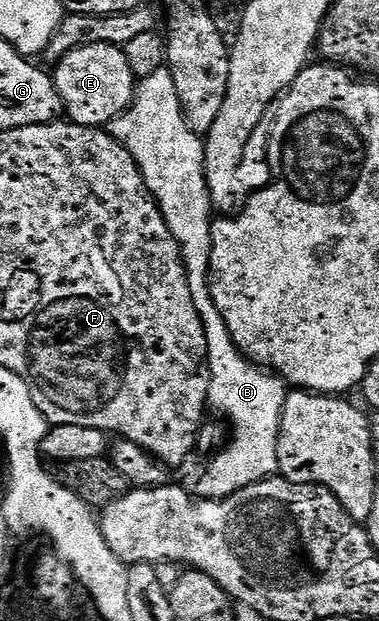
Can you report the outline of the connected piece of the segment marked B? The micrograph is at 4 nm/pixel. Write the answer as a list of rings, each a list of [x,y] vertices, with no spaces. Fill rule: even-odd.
[[[167,70],[154,72],[149,78],[143,79],[136,90],[132,105],[124,113],[118,115],[106,127],[109,134],[114,136],[134,156],[138,168],[144,177],[146,188],[152,193],[152,199],[160,206],[162,216],[172,233],[172,239],[180,246],[180,257],[188,273],[188,287],[192,293],[191,309],[200,313],[200,319],[206,332],[208,344],[208,363],[210,364],[210,392],[208,405],[214,411],[221,410],[232,421],[232,439],[228,447],[208,466],[208,471],[200,478],[199,497],[204,500],[213,498],[229,498],[238,492],[260,482],[263,478],[273,477],[279,471],[278,464],[278,432],[282,420],[282,408],[288,399],[289,391],[283,378],[277,376],[271,369],[265,368],[244,355],[234,344],[230,332],[226,328],[226,320],[218,312],[212,299],[210,285],[210,256],[212,255],[212,223],[214,207],[208,194],[208,185],[204,175],[204,138],[189,130],[182,104],[178,100],[178,88],[174,88],[174,76]]]

